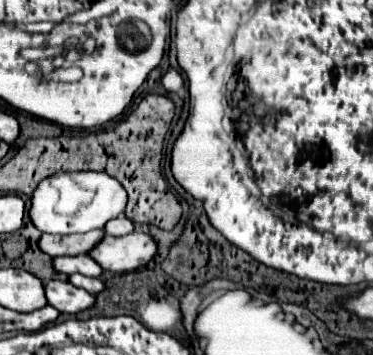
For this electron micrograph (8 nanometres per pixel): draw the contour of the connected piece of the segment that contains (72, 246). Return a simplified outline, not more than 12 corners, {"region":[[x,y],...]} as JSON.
{"region":[[41,235],[37,245],[49,257],[87,253],[103,235]]}

